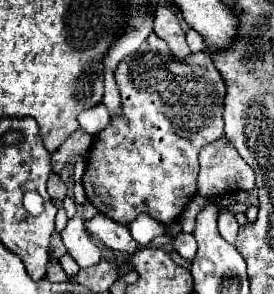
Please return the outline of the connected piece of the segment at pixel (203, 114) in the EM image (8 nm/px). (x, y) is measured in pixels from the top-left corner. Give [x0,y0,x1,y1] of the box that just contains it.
[82,33,226,225]

